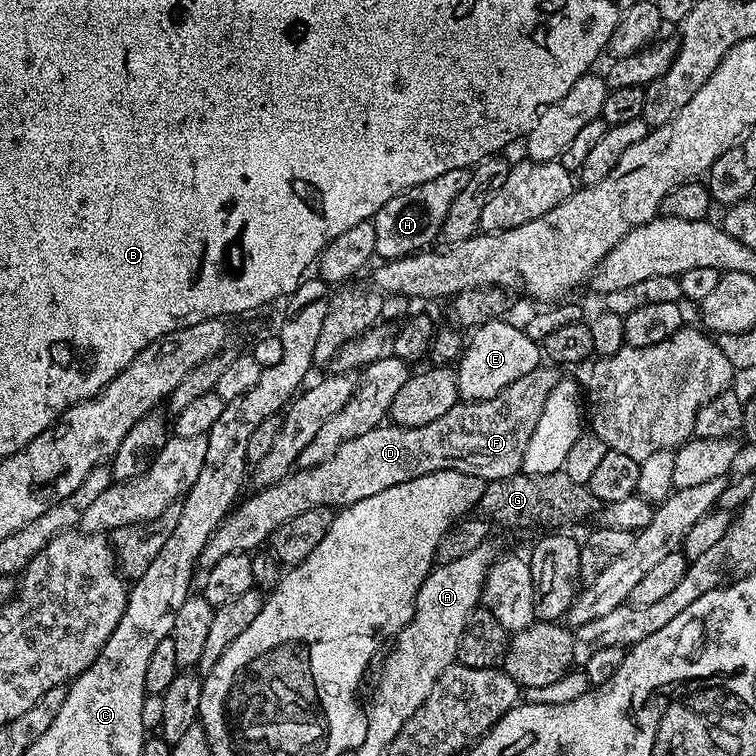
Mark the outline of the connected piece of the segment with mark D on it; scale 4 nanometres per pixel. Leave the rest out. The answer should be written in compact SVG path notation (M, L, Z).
M381 426L346 442L329 460L322 461L318 466L293 471L291 476L277 484L253 491L253 496L230 512L210 542L206 542L199 567L204 570L212 568L218 558L226 558L235 552L256 552L265 542L271 541L276 531L290 522L290 518L298 518L298 514L306 514L306 510L339 510L354 502L362 502L362 498L382 494L382 490L390 490L390 486L422 478L428 474L430 466L434 466L434 460L424 460L422 454L432 452L432 446L428 444L432 444L432 428L416 432L413 428Z

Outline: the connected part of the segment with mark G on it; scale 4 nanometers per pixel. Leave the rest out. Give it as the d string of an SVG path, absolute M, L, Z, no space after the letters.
M561 470L559 472L554 472L546 474L545 476L530 476L525 474L517 474L515 476L507 476L501 480L489 480L484 485L484 493L482 498L477 502L475 506L475 511L479 513L481 517L485 520L491 522L493 525L501 524L504 528L528 528L531 524L564 524L567 520L584 520L587 516L592 516L595 514L597 508L598 512L598 501L594 498L594 494L583 484L574 482L569 478L565 471Z

